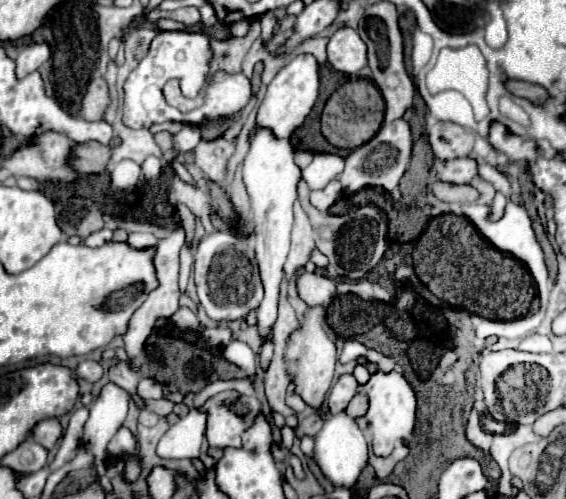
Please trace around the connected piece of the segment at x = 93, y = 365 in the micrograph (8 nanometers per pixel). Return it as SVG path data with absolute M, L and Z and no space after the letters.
M84 360L78 364L78 368L74 370L76 376L88 380L88 382L98 382L102 376L104 376L104 368L100 362L94 362L94 360Z

